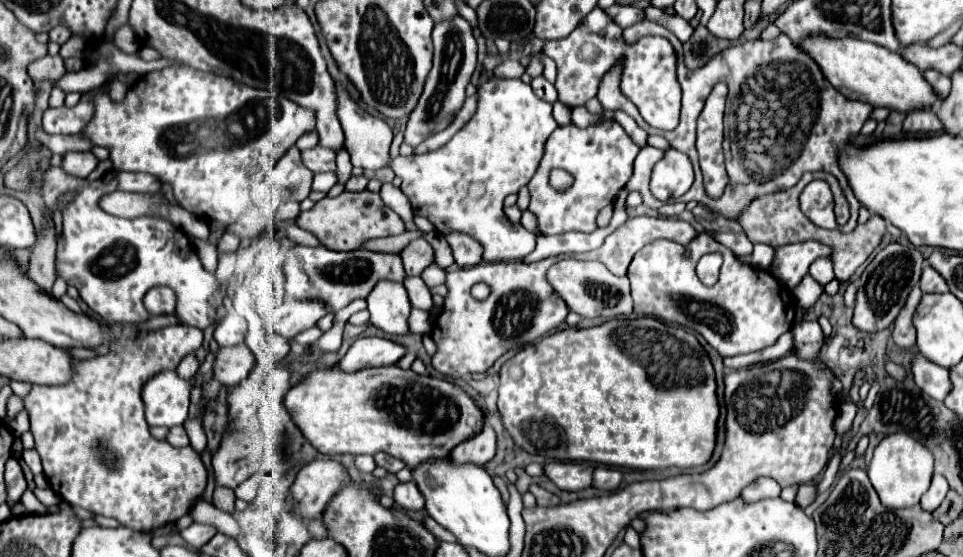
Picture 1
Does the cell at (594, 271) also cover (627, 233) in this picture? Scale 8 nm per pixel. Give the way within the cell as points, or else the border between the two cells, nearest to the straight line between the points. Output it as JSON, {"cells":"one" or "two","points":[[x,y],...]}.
{"cells":"two","points":[[570,256],[573,259],[583,261],[600,261],[612,274],[621,277],[627,276]]}

